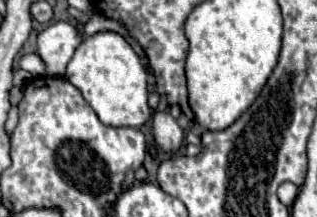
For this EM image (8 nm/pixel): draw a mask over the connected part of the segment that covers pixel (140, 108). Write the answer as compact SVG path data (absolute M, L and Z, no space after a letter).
M101 31L85 37L67 65L65 79L83 93L103 125L141 127L151 117L147 105L147 75L133 47L115 31Z

